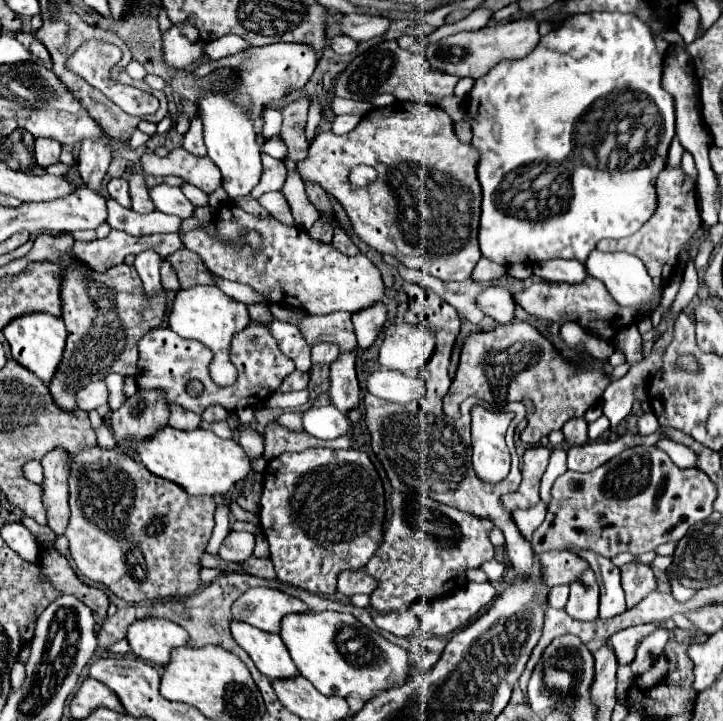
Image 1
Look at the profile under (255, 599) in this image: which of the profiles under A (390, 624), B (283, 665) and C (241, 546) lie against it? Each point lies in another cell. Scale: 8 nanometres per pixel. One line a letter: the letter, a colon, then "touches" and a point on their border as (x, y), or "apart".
A: apart
B: touches (256, 627)
C: apart

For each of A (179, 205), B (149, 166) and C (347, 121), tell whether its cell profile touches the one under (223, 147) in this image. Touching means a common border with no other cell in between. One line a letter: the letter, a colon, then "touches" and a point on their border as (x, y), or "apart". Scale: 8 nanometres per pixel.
A: apart
B: touches (217, 168)
C: apart

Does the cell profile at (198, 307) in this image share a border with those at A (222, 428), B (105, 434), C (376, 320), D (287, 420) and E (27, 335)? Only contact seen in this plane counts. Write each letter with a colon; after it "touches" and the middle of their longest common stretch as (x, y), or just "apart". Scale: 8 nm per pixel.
A: apart
B: apart
C: apart
D: apart
E: apart

